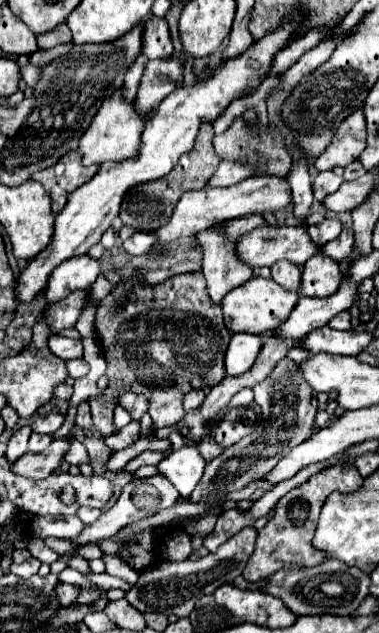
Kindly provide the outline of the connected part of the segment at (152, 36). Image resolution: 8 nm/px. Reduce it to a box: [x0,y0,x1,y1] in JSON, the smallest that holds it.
[143,17,173,59]

